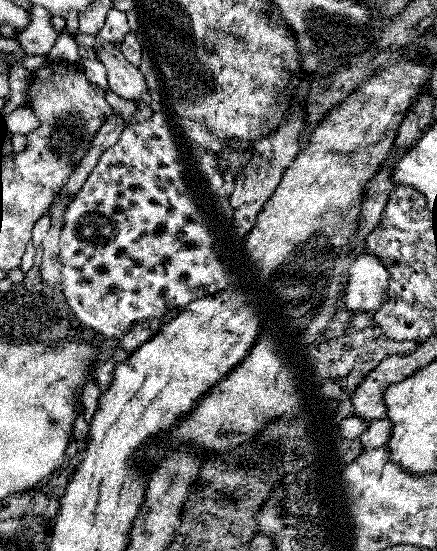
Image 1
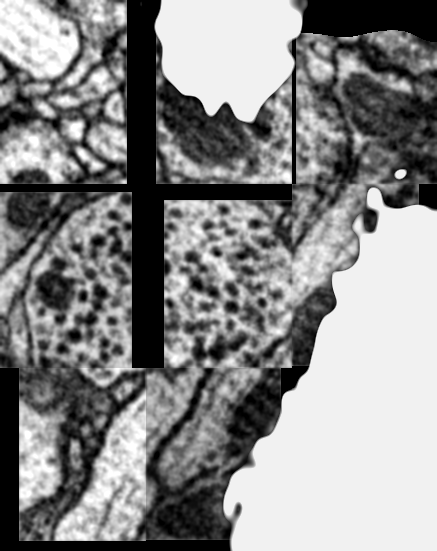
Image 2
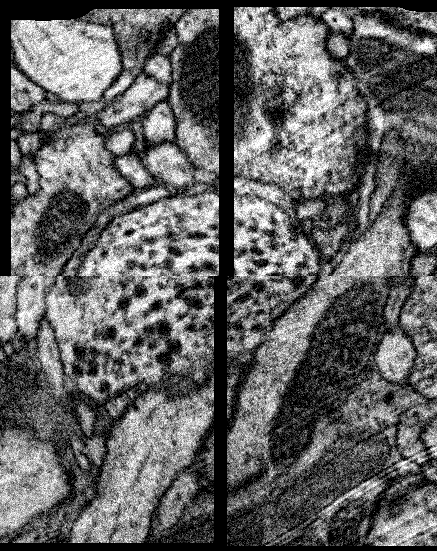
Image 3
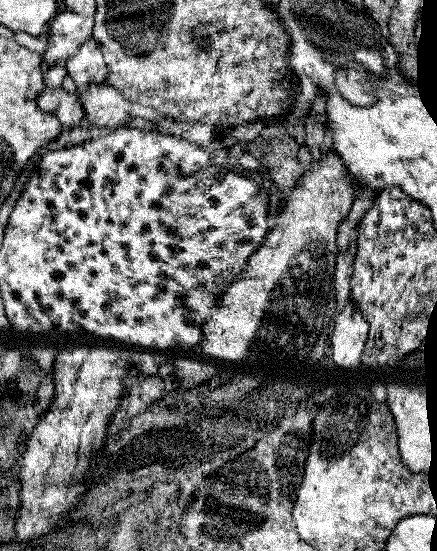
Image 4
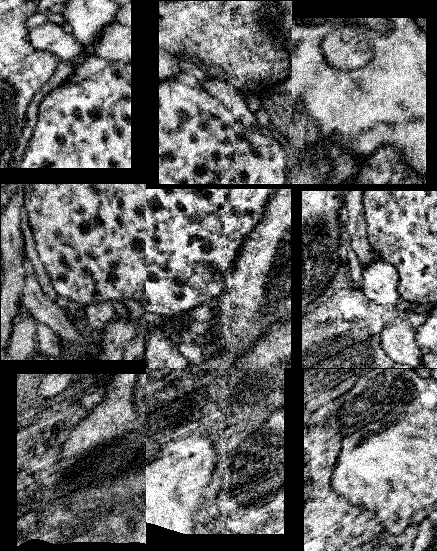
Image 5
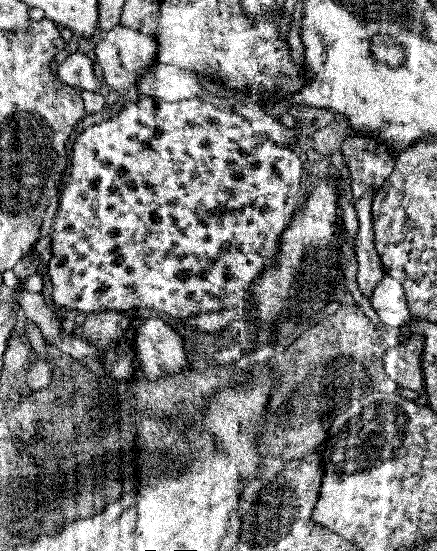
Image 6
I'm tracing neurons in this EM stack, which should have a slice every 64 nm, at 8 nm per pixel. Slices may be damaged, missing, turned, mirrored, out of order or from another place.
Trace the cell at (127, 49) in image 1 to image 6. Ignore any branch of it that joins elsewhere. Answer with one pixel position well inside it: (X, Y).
(125, 54)

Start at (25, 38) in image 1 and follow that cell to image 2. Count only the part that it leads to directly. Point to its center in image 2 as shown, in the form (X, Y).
(0, 96)

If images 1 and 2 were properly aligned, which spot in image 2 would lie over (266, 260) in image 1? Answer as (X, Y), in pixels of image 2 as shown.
(294, 301)

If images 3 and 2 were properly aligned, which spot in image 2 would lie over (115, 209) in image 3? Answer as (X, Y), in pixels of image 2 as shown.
(75, 201)

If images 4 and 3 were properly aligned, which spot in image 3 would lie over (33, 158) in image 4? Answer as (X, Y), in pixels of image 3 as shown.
(106, 215)

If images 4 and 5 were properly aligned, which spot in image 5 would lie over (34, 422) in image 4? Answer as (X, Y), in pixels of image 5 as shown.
(73, 423)

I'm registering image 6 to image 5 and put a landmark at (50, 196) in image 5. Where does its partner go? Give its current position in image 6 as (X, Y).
(71, 215)

